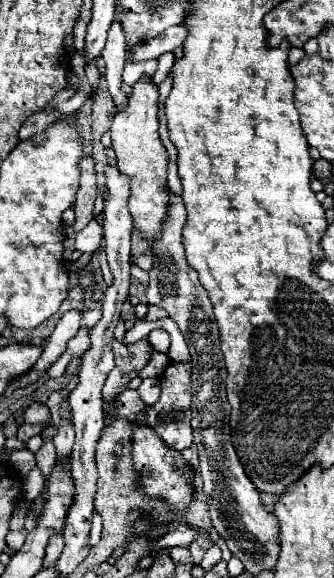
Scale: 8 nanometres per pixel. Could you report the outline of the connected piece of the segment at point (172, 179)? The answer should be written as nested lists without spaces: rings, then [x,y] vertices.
[[[171,162],[171,168],[169,168],[169,190],[173,190],[173,194],[181,196],[183,194],[183,186],[181,186],[181,178],[177,174],[177,164]]]

